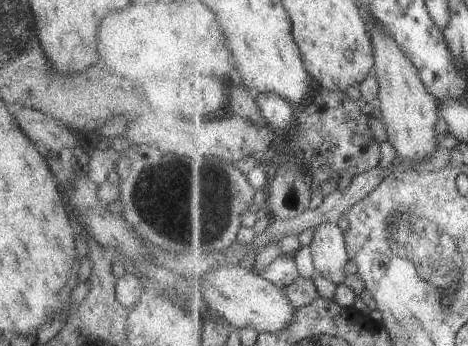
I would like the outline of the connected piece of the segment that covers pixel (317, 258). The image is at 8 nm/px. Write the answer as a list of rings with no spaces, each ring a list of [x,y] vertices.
[[[323,222],[315,226],[315,234],[309,248],[312,250],[314,266],[325,274],[335,285],[345,282],[343,274],[345,264],[350,261],[347,251],[346,236],[337,222]]]

